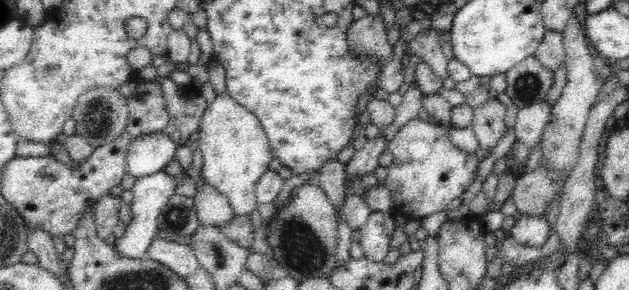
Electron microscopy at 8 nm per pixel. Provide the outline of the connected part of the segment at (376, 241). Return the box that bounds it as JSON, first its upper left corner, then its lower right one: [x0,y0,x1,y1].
[359,212,391,262]

